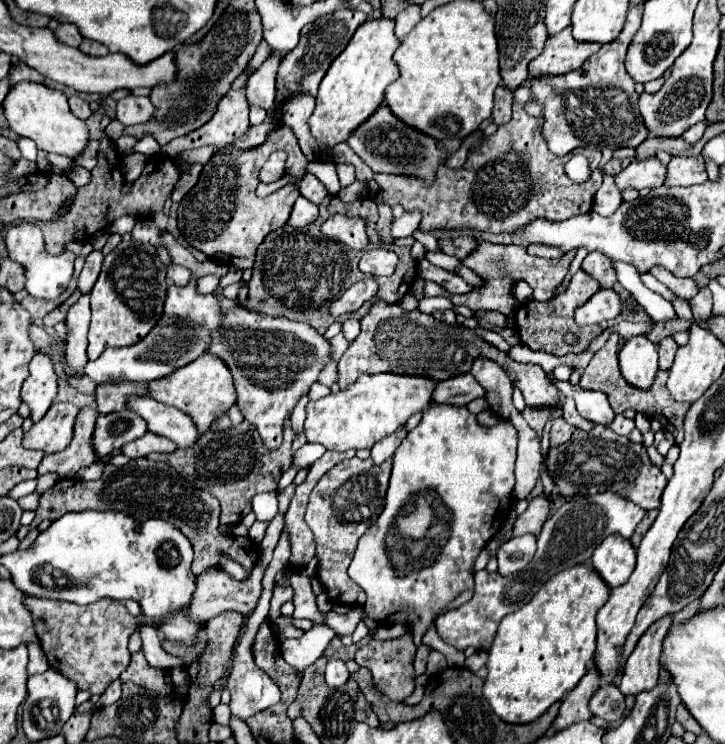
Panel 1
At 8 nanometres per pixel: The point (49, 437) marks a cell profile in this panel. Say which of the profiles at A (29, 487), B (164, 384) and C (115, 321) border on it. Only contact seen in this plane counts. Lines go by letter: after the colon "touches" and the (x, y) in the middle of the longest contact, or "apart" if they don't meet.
A: apart
B: apart
C: apart

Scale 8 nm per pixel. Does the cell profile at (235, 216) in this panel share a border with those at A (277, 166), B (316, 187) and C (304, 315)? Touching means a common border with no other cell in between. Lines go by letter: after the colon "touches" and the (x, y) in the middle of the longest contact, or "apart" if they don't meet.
A: touches (270, 156)
B: touches (296, 190)
C: touches (262, 241)

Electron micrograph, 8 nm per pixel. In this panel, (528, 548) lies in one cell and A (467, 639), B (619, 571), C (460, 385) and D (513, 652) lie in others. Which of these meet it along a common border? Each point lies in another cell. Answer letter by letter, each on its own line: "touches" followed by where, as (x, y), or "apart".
A: touches (525, 566)
B: apart
C: apart
D: apart

